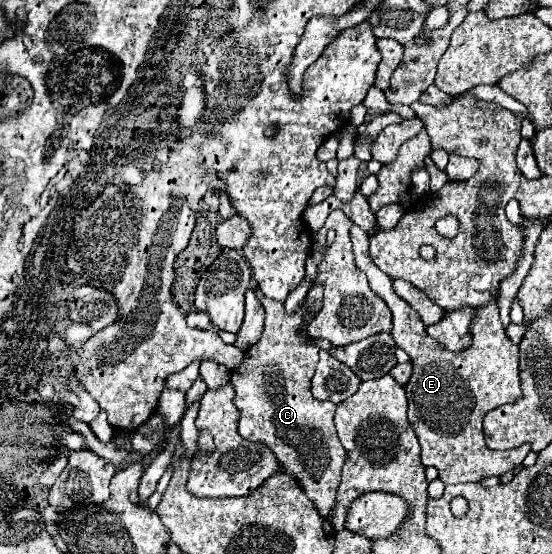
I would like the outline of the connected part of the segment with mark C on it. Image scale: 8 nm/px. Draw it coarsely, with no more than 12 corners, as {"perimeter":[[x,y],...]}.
{"perimeter":[[305,299],[265,307],[231,371],[239,433],[267,443],[331,521],[345,449],[311,395]]}

